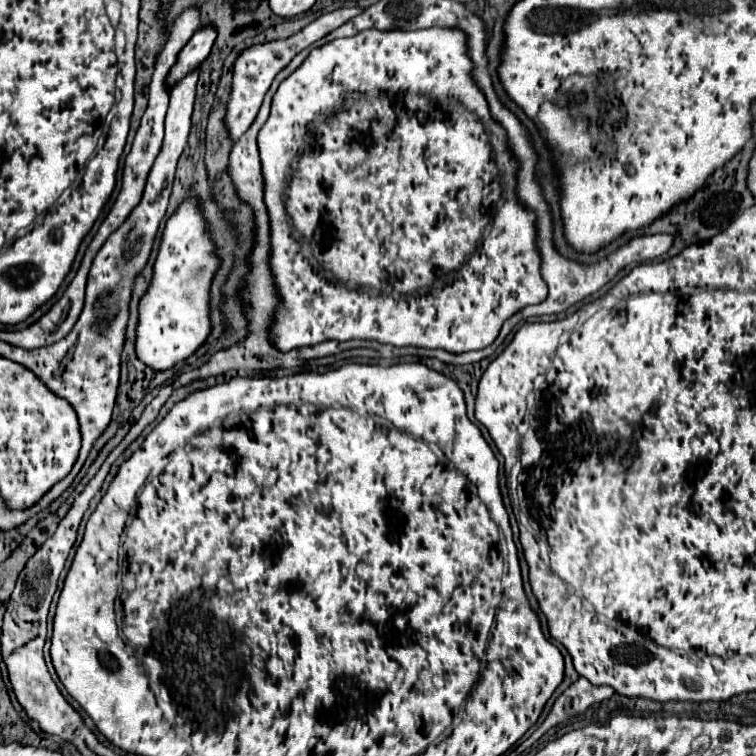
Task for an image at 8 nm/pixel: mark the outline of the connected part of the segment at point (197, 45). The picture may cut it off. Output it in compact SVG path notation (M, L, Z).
M203 26L197 30L197 34L187 42L185 50L181 50L181 58L177 58L177 66L173 66L173 82L181 80L189 70L195 70L211 52L213 44L217 40L215 26Z

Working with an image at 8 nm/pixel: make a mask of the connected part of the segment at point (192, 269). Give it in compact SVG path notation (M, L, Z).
M193 200L179 206L175 216L165 224L159 256L155 262L155 278L149 292L139 304L137 356L155 370L167 370L189 358L209 336L209 284L219 266L211 254L213 244L205 232L205 220Z

